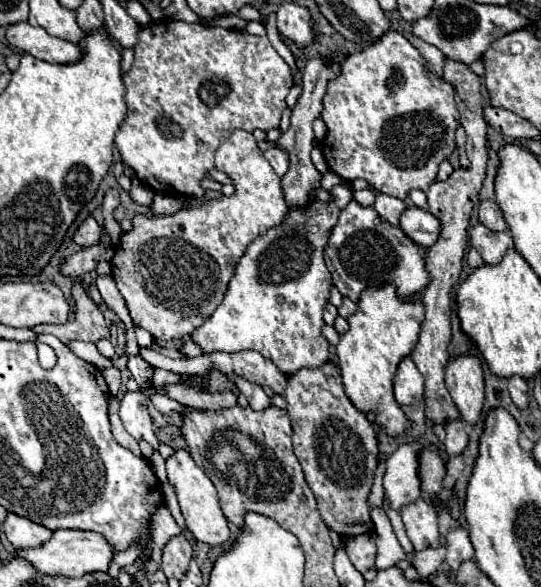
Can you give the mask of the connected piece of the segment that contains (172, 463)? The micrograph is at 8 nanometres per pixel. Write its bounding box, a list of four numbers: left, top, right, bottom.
[166,449,230,547]

